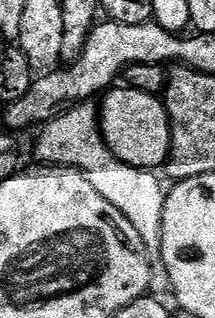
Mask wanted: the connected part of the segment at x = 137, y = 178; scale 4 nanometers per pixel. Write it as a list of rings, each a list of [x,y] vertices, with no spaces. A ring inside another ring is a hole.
[[[96,104],[72,106],[58,113],[55,120],[48,122],[38,133],[41,133],[37,137],[38,162],[79,170],[87,183],[91,183],[91,187],[95,187],[95,191],[111,203],[111,207],[119,207],[119,211],[131,219],[150,255],[160,254],[166,186],[161,186],[162,178],[156,172],[131,167],[109,150],[105,138],[101,136]]]

